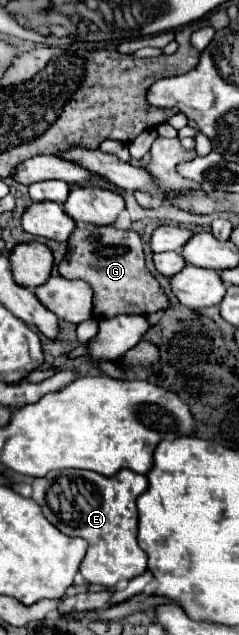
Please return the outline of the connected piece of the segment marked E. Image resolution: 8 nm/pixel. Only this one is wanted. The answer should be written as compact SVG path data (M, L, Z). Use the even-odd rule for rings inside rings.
M121 469L113 477L105 477L93 471L53 471L47 477L33 479L33 501L43 509L43 515L65 535L83 537L89 543L87 555L81 561L81 575L89 583L105 587L117 585L121 579L133 579L145 573L147 553L137 545L137 507L135 499L149 487L147 475L139 475L131 469ZM51 483L51 485L47 485ZM53 485L61 485L61 509L55 511L47 503L47 491Z

